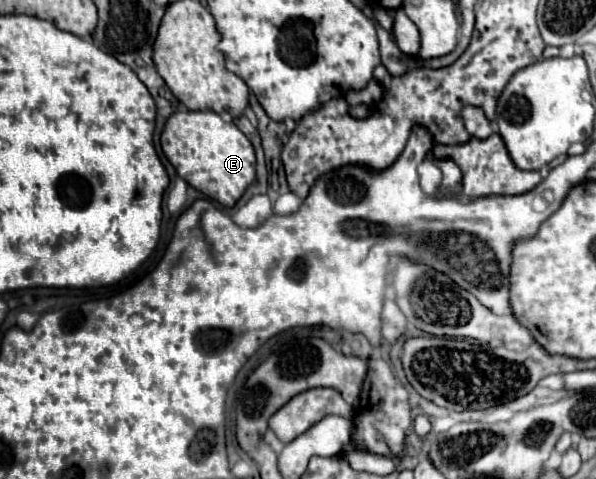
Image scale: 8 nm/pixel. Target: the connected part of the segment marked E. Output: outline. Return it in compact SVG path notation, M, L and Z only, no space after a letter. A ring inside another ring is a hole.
M211 110L175 112L161 134L161 148L177 174L195 190L231 208L255 180L255 150L249 138L233 124Z

